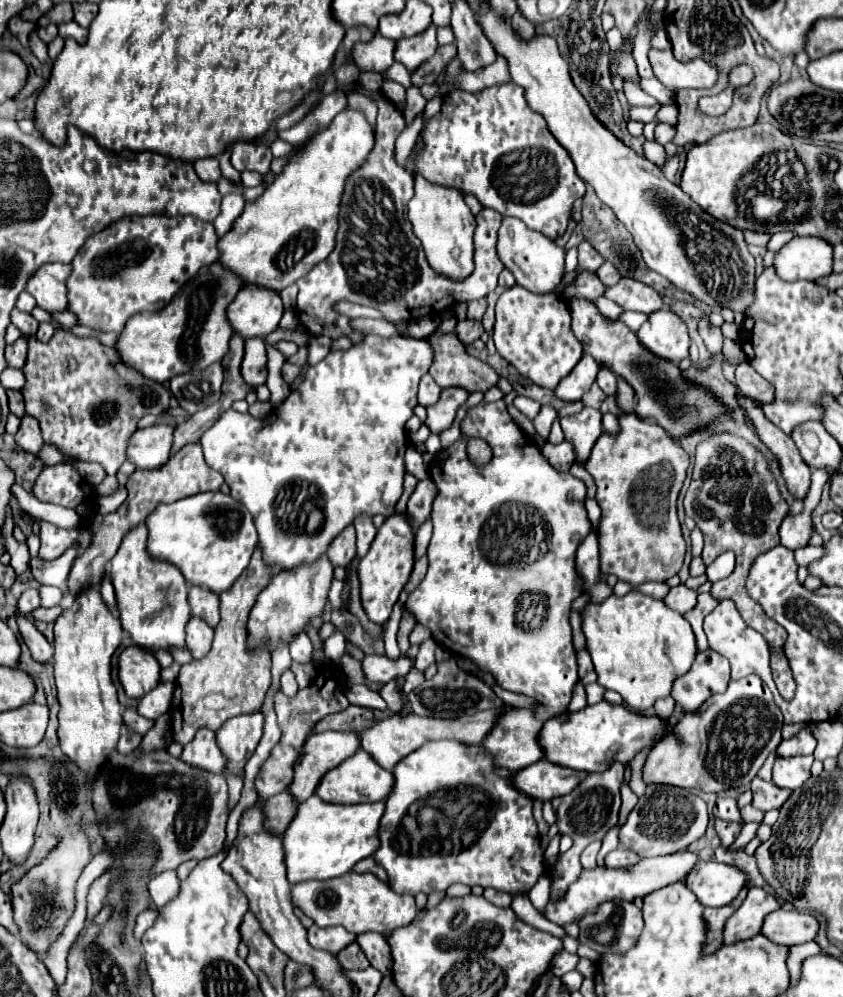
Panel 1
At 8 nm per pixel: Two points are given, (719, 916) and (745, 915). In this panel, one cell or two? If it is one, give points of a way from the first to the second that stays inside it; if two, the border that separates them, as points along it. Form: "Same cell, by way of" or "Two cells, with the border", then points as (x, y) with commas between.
Two cells, with the border (723, 945), (722, 934), (724, 924), (727, 923), (728, 918), (736, 912), (746, 899), (747, 891), (749, 890), (748, 886)

